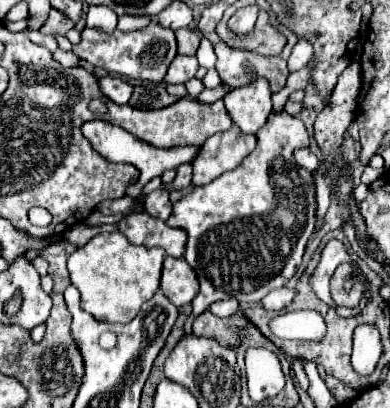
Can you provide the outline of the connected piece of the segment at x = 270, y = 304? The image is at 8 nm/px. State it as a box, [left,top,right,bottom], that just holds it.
[262,286,296,310]

